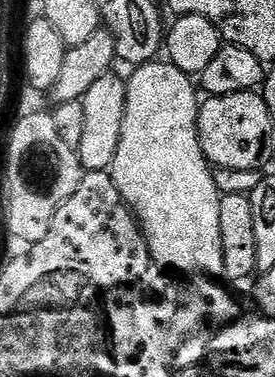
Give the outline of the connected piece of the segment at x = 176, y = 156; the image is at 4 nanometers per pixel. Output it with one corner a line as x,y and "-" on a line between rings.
168,61
144,63
132,74
133,76
128,76
125,89
125,120
119,153
115,153
111,168
121,200
132,211
145,236
145,244
149,247
151,257
161,268
173,273
186,271
184,274
189,277
224,276
223,237
219,237
219,205
222,194
215,185
214,168
199,145
198,88
190,76
184,75
175,64

